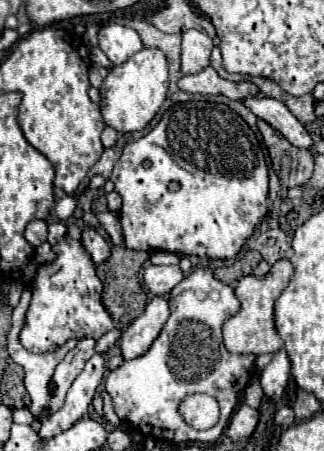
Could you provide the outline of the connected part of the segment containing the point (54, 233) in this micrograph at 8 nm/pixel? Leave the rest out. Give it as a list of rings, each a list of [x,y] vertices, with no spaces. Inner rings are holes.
[[[59,221],[59,223],[51,223],[49,225],[49,235],[47,235],[47,243],[57,243],[57,241],[61,241],[63,237],[67,235],[67,227],[65,227],[65,223],[63,221]]]

